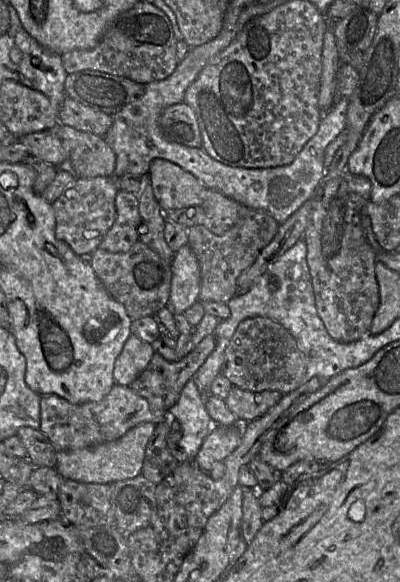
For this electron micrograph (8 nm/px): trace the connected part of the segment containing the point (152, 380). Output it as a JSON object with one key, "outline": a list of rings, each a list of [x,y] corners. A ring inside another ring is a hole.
{"outline":[[[210,334],[179,361],[170,362],[164,359],[160,354],[154,352],[147,367],[138,375],[129,387],[138,395],[145,398],[152,410],[168,411],[179,399],[185,384],[203,365],[203,362],[213,352],[215,346],[215,336]]]}

